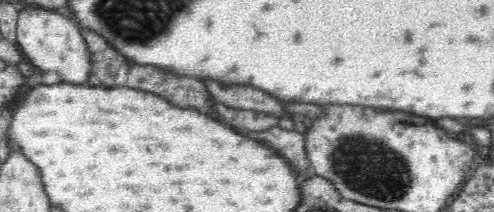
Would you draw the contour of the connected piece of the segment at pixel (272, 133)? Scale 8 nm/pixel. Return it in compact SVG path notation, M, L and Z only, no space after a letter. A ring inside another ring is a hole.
M271 128L271 130L265 130L265 132L241 130L239 134L243 134L245 138L251 138L251 140L257 140L257 142L263 142L263 144L271 146L277 154L283 154L283 158L287 158L291 168L299 174L305 172L307 166L309 166L304 134L281 130L281 128Z

